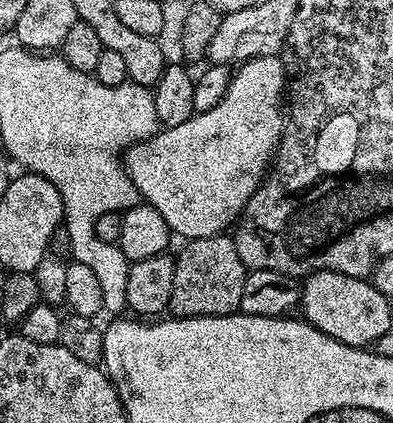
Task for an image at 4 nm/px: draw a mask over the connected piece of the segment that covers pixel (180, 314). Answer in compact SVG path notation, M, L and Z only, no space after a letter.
M223 233L189 240L185 246L174 260L176 278L172 281L169 314L180 319L235 314L248 269L240 261L240 253L236 253L233 238Z

